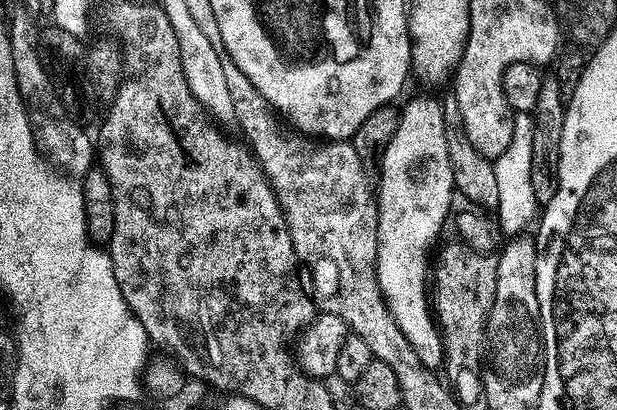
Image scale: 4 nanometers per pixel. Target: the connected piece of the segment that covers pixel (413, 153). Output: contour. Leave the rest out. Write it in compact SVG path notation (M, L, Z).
M436 96L434 98L413 97L405 106L400 106L399 112L401 115L399 127L395 127L395 135L391 135L391 143L387 143L387 147L383 151L379 162L381 178L379 178L378 181L376 178L375 181L375 196L377 199L377 278L379 279L379 287L381 288L383 299L391 311L391 315L395 319L399 331L403 331L403 335L407 335L407 343L411 343L411 347L415 347L415 355L419 355L419 359L425 362L425 366L431 370L437 371L444 366L445 348L441 342L440 328L435 320L434 314L431 312L431 297L427 292L427 278L431 273L431 254L438 244L441 236L441 226L445 224L445 216L449 213L449 204L455 192L453 188L453 176L451 175L451 163L447 159L447 131L443 123L441 103Z

